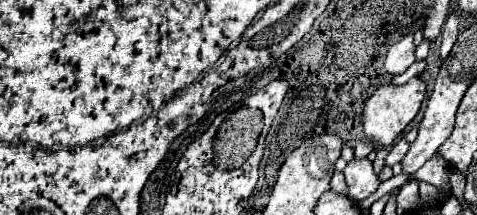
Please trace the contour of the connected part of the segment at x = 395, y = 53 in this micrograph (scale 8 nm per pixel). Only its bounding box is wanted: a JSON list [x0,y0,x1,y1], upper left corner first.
[385,35,415,75]

